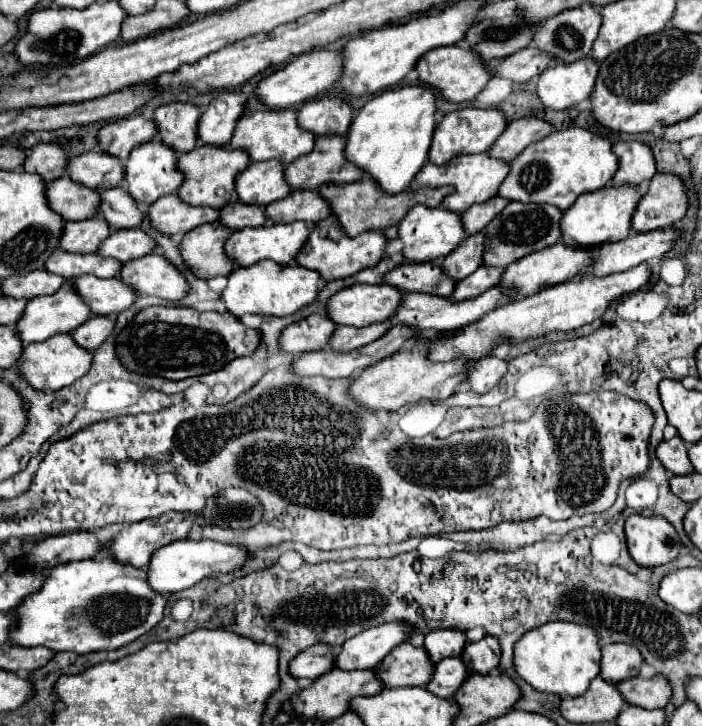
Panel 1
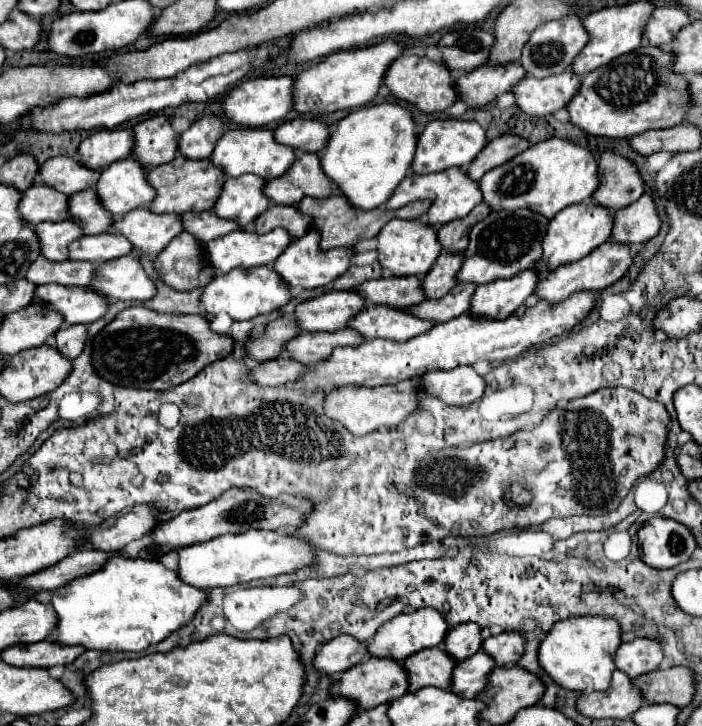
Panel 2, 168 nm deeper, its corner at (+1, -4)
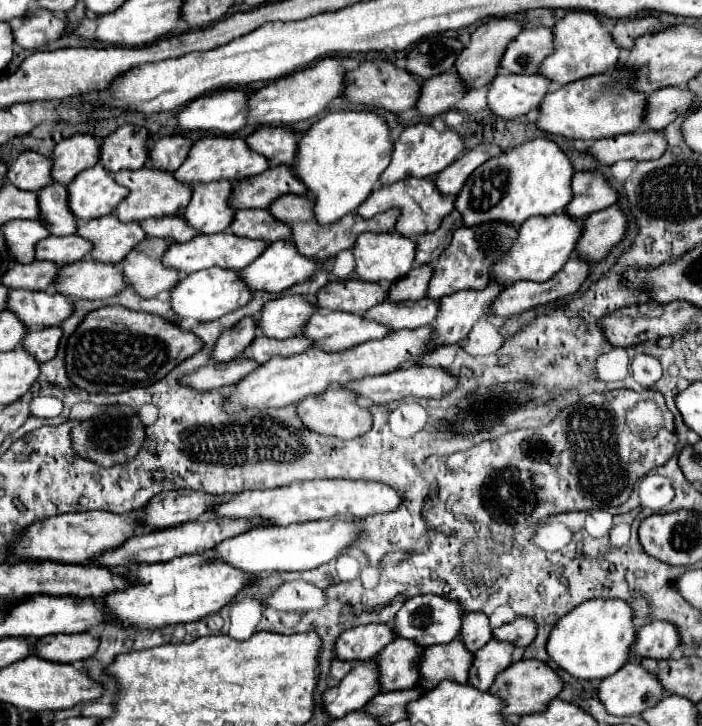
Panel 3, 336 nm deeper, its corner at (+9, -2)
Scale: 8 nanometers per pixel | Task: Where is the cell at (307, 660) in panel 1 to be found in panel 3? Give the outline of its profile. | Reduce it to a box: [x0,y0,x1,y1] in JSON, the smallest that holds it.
[338,623,394,661]

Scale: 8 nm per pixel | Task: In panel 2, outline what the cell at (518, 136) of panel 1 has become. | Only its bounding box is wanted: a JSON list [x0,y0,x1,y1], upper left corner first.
[468,135,530,181]

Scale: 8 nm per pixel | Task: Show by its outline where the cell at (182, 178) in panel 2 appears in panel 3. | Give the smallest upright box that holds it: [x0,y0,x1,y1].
[114,167,190,223]

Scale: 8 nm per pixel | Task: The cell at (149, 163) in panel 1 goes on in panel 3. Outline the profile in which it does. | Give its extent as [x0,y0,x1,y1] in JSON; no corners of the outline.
[68,163,128,221]

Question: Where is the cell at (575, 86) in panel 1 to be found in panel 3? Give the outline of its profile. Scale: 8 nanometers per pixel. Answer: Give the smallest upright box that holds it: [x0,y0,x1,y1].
[488,75,550,119]

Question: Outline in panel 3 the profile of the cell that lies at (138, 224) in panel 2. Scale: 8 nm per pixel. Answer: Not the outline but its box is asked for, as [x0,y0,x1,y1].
[76,215,146,265]

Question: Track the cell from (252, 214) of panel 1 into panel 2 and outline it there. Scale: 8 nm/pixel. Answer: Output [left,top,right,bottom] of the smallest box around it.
[182,211,242,243]

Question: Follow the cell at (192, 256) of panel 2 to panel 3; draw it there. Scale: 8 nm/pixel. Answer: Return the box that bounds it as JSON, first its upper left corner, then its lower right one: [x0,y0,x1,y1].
[122,239,178,299]

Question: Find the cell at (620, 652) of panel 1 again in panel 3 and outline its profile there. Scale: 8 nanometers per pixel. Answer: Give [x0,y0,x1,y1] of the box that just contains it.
[632,621,680,659]

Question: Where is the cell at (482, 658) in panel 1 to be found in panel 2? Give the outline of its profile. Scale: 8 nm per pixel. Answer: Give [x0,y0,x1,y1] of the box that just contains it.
[482,633,524,667]

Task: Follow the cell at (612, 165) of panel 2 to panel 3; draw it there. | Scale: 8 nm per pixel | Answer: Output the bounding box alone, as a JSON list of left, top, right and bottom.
[564,171,618,219]

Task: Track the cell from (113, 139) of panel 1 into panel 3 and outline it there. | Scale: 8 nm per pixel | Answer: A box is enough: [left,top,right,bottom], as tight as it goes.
[52,135,98,185]

